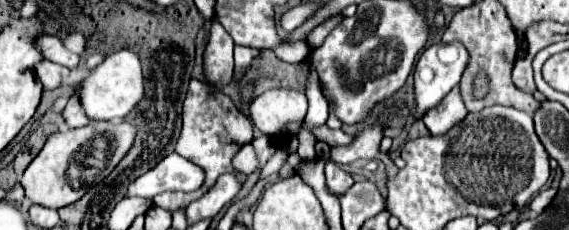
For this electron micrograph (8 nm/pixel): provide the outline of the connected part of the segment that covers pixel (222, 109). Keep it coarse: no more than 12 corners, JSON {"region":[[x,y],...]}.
{"region":[[192,79],[176,153],[204,169],[192,193],[160,193],[174,213],[200,199],[224,173],[242,185],[234,155],[252,123],[208,83]]}

